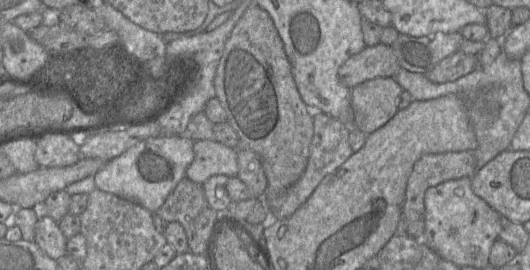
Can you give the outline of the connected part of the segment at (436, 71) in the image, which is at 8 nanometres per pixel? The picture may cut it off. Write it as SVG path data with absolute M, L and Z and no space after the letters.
M461 50L438 62L431 70L425 73L433 83L455 81L479 66L479 55L468 54Z

